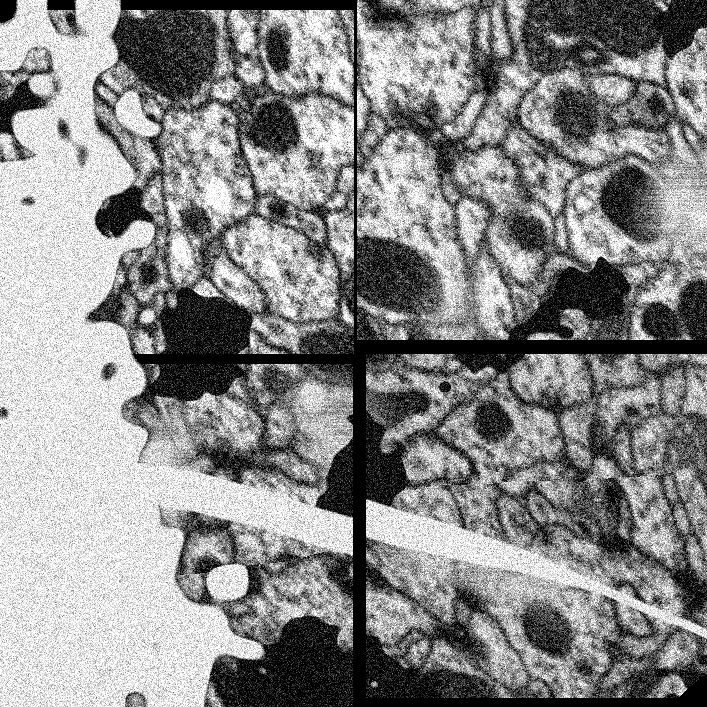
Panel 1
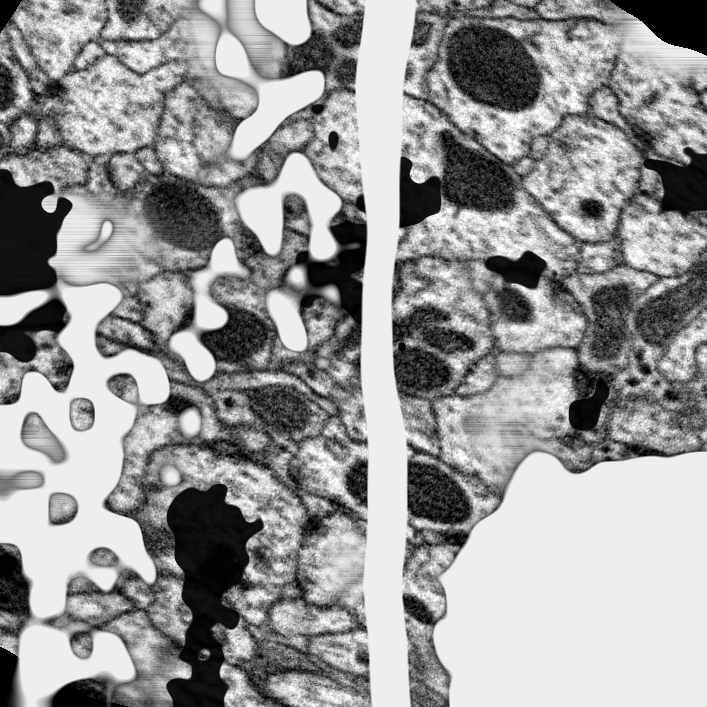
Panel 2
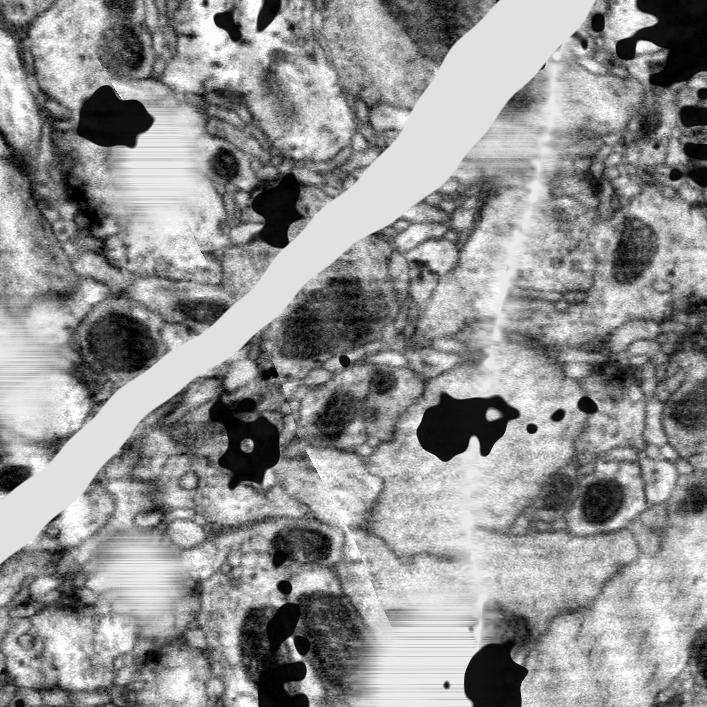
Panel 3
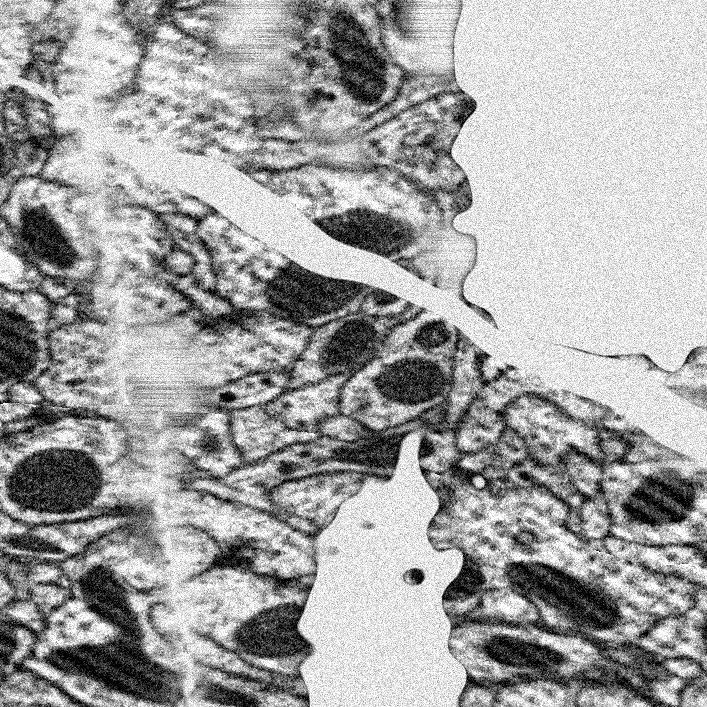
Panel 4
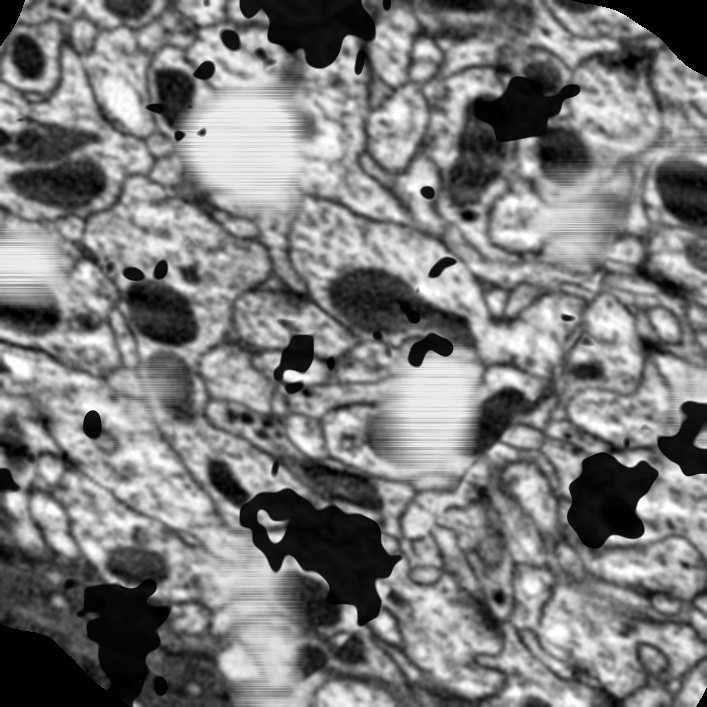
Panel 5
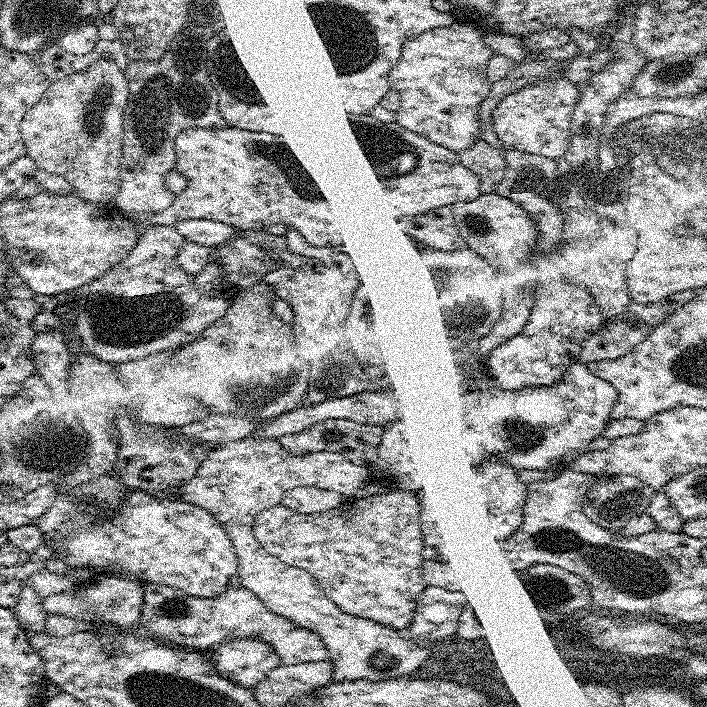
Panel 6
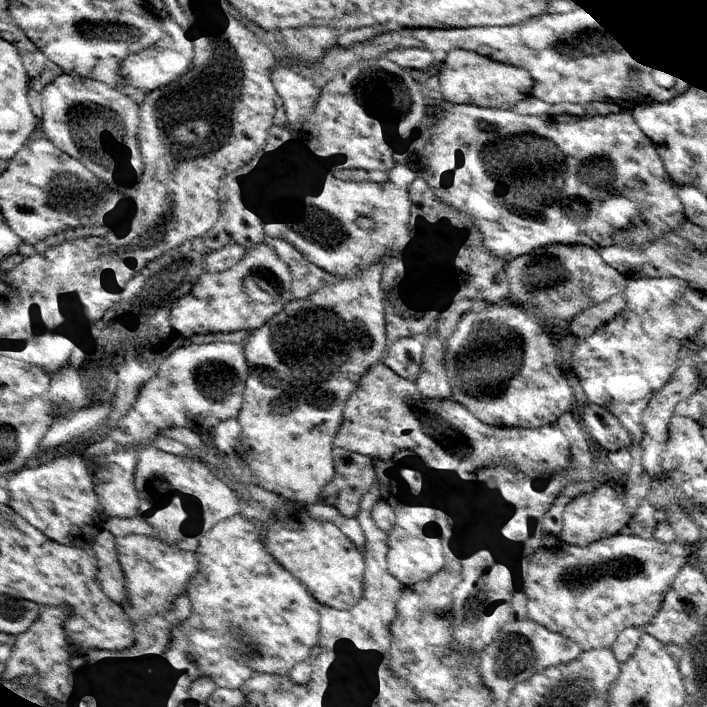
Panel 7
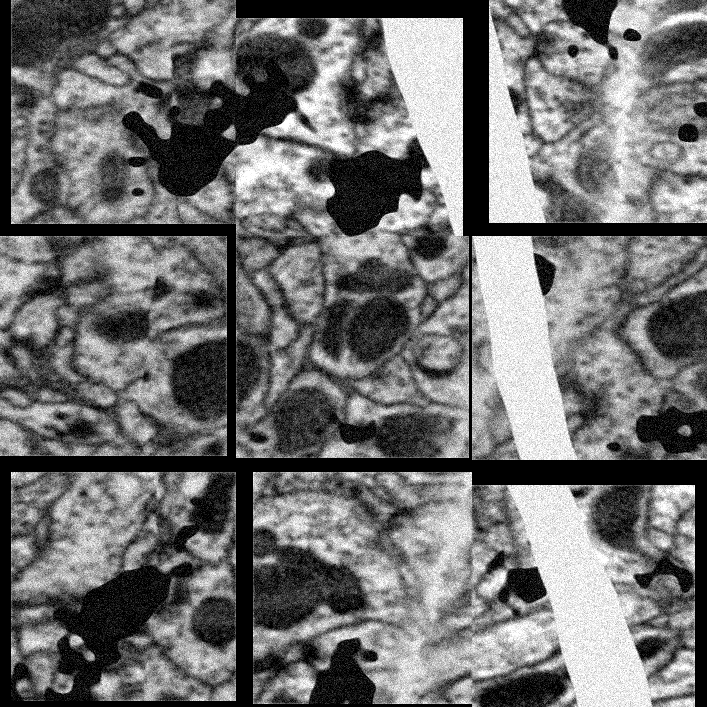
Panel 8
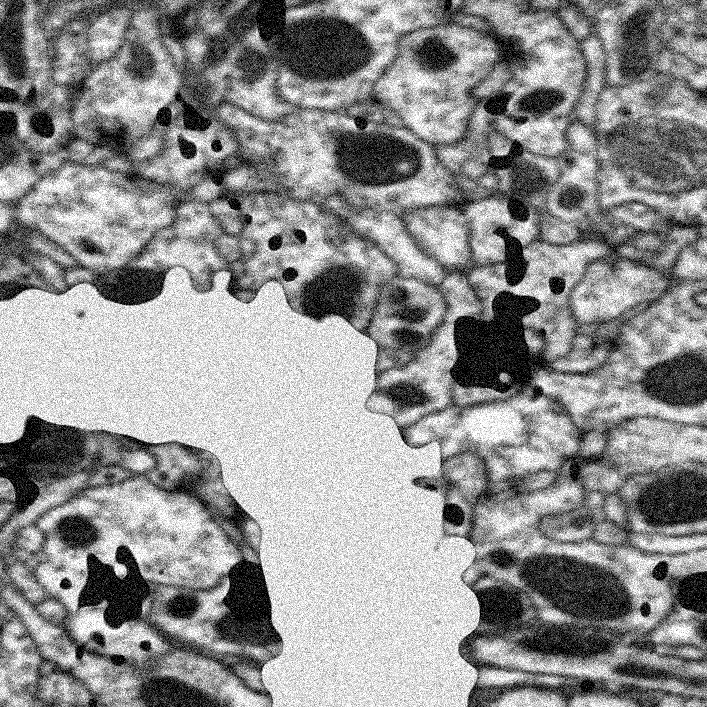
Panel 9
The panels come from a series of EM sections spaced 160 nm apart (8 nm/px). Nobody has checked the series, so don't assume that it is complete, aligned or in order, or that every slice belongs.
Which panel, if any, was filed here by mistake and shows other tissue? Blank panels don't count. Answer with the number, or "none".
3

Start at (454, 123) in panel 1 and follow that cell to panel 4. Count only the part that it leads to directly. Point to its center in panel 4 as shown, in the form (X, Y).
(338, 75)

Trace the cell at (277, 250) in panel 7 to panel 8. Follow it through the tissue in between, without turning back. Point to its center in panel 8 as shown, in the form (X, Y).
(393, 382)

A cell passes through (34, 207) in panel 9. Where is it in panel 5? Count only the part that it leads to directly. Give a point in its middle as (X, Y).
(179, 96)

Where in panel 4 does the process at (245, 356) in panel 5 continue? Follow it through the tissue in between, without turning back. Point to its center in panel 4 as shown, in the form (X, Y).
(257, 437)

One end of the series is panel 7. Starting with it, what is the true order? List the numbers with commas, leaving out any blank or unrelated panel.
7, 8, 2, 6, 9, 1, 4, 5

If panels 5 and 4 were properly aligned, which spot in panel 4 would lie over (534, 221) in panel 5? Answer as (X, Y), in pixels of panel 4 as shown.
(442, 87)

